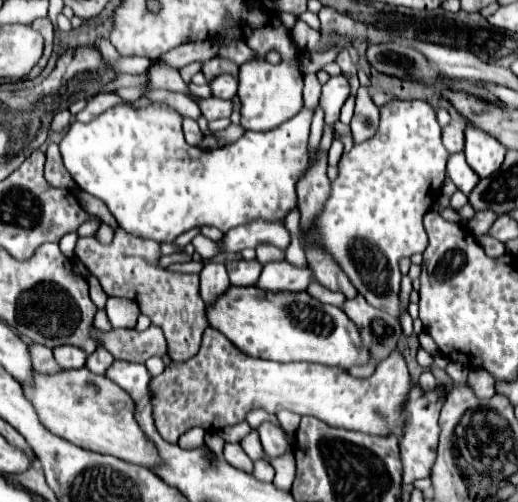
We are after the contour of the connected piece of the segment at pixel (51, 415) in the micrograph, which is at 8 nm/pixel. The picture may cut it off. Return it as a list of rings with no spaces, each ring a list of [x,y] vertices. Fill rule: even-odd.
[[[87,367],[81,369],[61,369],[53,375],[43,375],[35,371],[31,385],[21,385],[25,397],[35,407],[39,421],[57,437],[103,455],[115,455],[127,463],[137,463],[143,467],[155,465],[159,455],[155,455],[155,445],[141,433],[133,417],[131,397],[113,385],[105,375],[95,375]]]

